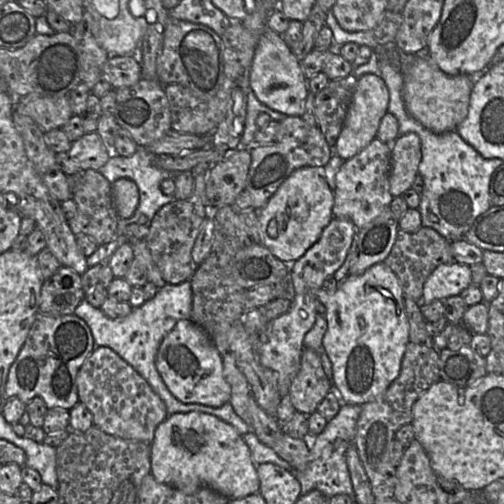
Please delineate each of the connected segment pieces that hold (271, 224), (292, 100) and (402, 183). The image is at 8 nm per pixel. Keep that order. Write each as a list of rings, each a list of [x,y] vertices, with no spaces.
[[[302,167],[295,170],[279,186],[265,206],[258,211],[261,244],[285,264],[292,264],[301,258],[306,251],[319,240],[324,228],[333,218],[333,203],[334,194],[325,178],[318,174],[317,167]]]
[[[266,28],[258,39],[250,71],[250,86],[256,97],[273,110],[301,117],[308,95],[307,81],[300,60],[287,46],[283,36]]]
[[[407,133],[398,137],[391,144],[390,193],[393,197],[402,196],[412,188],[418,175],[419,164],[422,159],[420,137],[414,133]]]

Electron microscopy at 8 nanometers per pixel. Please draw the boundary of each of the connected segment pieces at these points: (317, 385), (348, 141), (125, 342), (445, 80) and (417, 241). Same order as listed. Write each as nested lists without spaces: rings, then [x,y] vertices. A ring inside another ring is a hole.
[[[304,347],[300,368],[291,382],[288,396],[293,407],[305,415],[315,411],[331,391],[332,382],[327,378],[320,357],[312,349]]]
[[[364,74],[357,80],[355,91],[347,115],[338,136],[334,154],[344,161],[351,159],[377,138],[380,122],[388,112],[389,90],[384,80],[377,74]]]
[[[187,280],[177,285],[166,283],[158,289],[154,298],[147,300],[139,308],[132,309],[131,313],[123,318],[108,318],[100,308],[95,308],[86,299],[77,306],[74,314],[84,320],[89,326],[96,347],[105,346],[112,349],[147,381],[153,391],[164,402],[168,416],[175,413],[188,413],[193,411],[208,413],[231,424],[242,436],[252,431],[252,429],[235,413],[230,403],[226,403],[221,407],[182,403],[171,394],[157,371],[155,359],[159,346],[164,337],[171,331],[165,328],[166,320],[168,318],[176,321],[190,319],[191,310],[192,288],[191,282]]]
[[[400,55],[403,74],[402,96],[408,113],[426,129],[437,133],[455,131],[468,114],[470,95],[476,77],[448,75],[428,56]]]
[[[421,227],[415,233],[399,229],[396,241],[383,263],[396,274],[405,298],[419,302],[423,294],[424,283],[429,275],[439,265],[454,262],[450,244],[450,241],[433,228]]]

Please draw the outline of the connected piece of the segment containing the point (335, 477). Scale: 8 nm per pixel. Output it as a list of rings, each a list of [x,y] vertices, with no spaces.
[[[342,403],[338,413],[327,422],[324,430],[314,436],[314,444],[310,449],[306,467],[293,471],[293,475],[301,484],[301,495],[305,495],[311,490],[318,490],[327,499],[339,494],[354,498],[353,485],[346,462],[346,450],[350,445],[355,445],[356,427],[362,411],[361,406]]]

